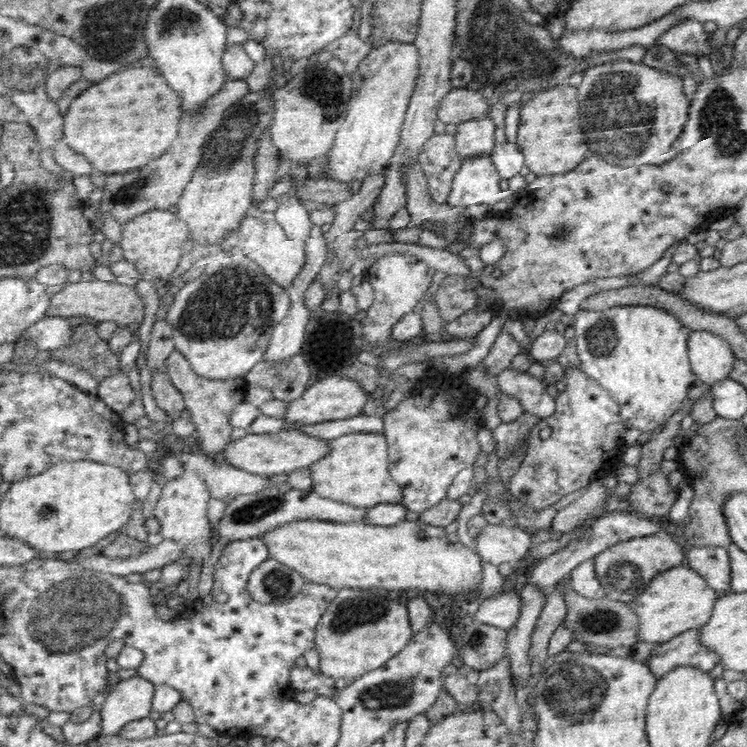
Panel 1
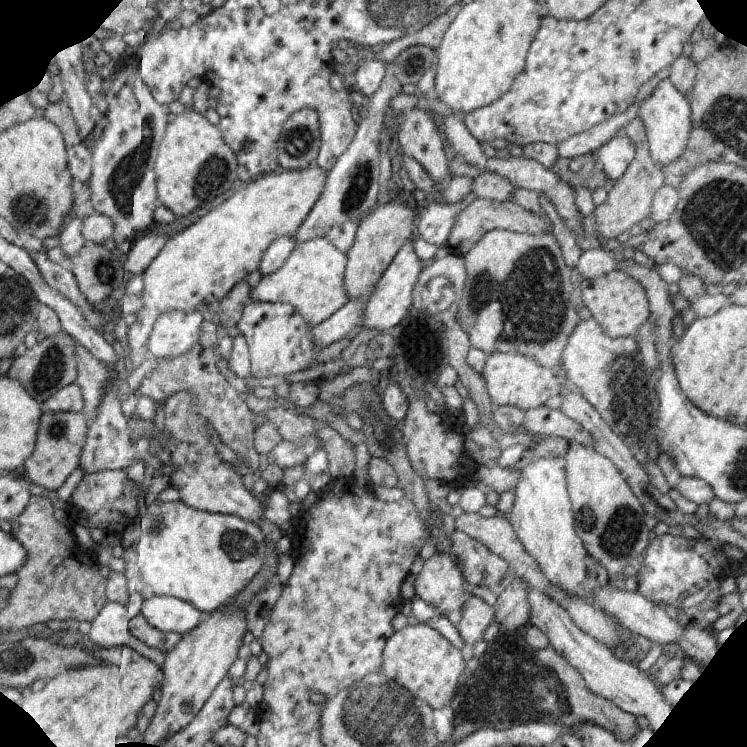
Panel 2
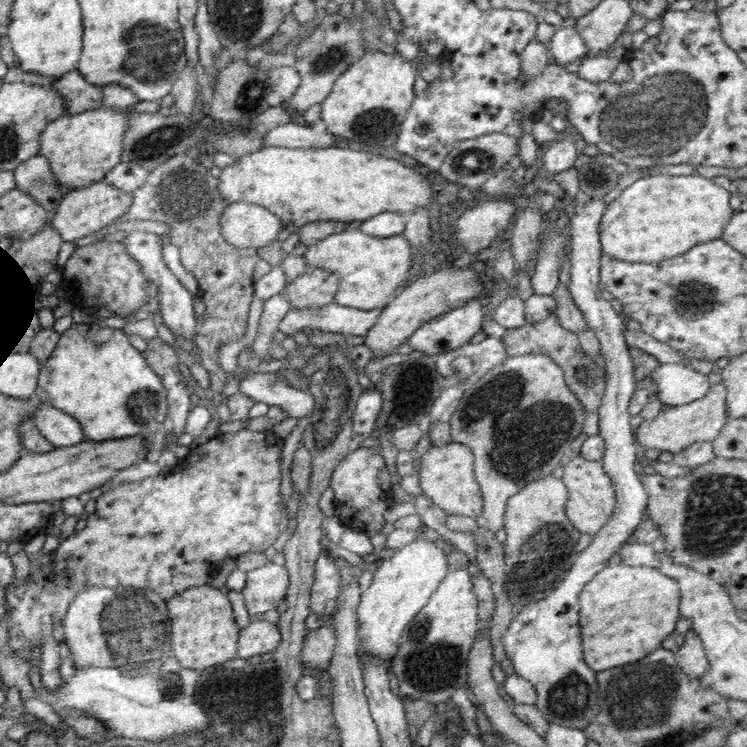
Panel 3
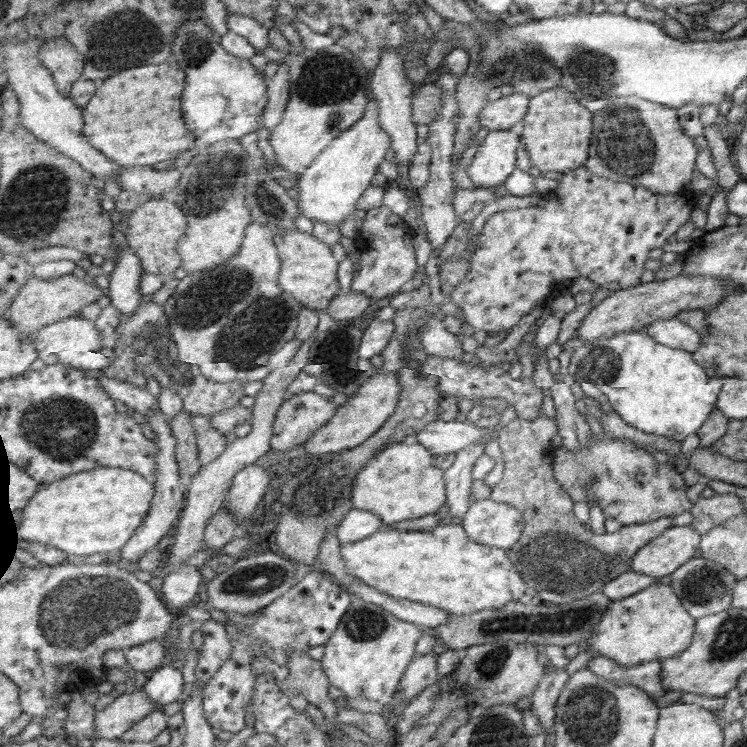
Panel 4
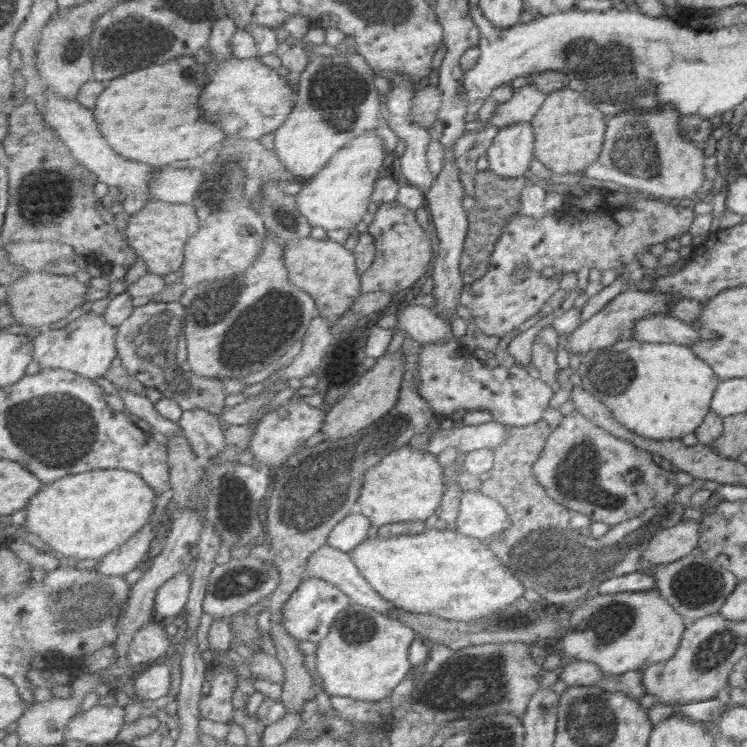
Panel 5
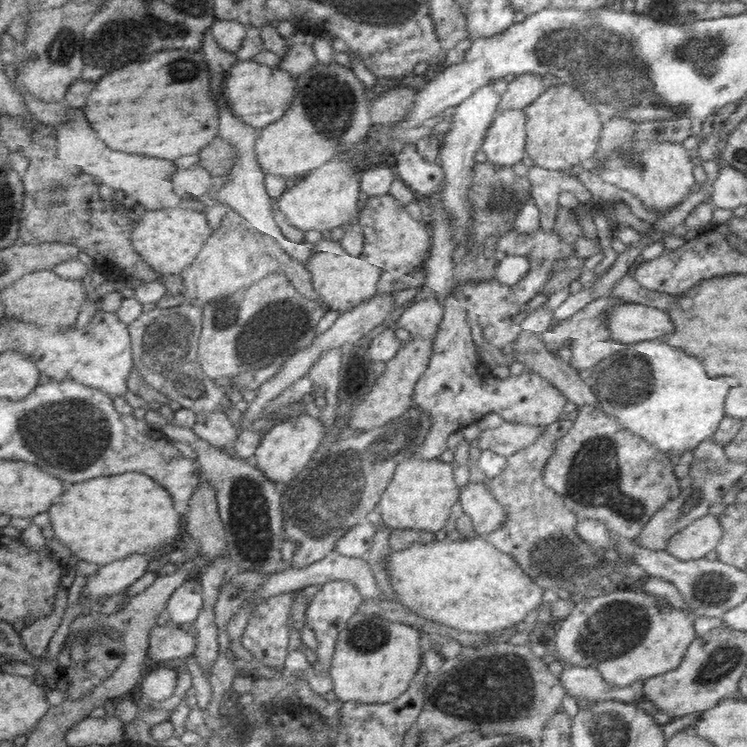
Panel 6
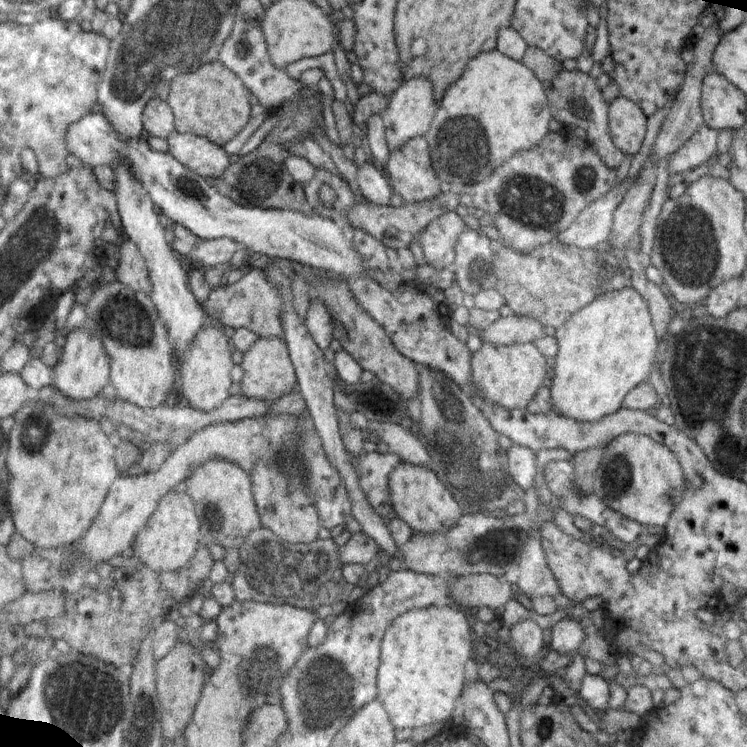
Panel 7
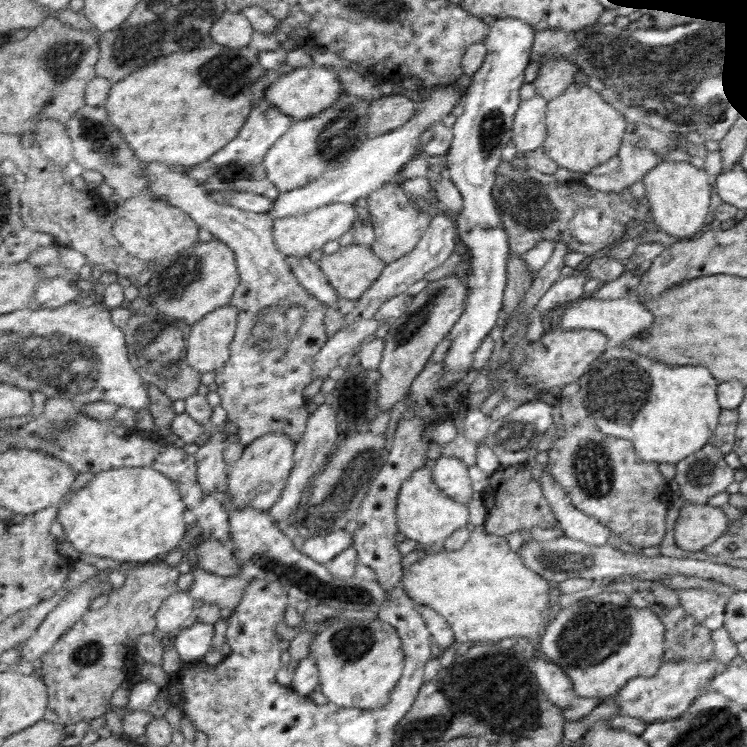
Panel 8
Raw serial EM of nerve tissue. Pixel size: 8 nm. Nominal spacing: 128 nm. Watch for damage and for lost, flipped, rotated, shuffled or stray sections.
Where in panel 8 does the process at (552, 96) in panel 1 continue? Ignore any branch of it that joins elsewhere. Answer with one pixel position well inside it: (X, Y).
(584, 132)

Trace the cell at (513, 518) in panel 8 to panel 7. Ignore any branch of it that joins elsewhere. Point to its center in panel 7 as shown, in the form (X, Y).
(553, 281)

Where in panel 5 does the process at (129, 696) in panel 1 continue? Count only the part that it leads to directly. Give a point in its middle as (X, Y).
(101, 725)

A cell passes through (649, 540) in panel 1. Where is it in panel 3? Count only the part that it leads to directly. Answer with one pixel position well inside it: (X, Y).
(82, 210)

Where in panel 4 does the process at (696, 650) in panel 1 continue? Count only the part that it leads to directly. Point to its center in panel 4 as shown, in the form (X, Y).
(647, 676)

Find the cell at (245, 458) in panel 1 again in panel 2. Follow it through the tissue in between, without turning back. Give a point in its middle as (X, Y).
(378, 236)

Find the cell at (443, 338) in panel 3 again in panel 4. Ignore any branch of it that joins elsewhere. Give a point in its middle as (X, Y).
(301, 417)

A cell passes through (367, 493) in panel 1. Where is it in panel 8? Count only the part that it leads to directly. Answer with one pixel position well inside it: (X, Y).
(426, 514)

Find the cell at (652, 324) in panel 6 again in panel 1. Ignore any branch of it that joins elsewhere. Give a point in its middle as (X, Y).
(710, 357)

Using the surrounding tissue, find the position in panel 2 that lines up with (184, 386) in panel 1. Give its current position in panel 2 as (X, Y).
(499, 209)

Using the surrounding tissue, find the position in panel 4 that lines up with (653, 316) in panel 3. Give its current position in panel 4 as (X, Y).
(99, 412)

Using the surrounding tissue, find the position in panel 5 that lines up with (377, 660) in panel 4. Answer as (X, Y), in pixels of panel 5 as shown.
(369, 660)

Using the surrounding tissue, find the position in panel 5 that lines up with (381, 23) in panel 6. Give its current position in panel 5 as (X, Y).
(392, 27)

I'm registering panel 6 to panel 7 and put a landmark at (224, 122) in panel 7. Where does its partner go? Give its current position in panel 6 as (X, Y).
(551, 146)

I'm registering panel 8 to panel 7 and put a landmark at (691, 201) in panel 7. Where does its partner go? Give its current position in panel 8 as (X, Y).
(640, 617)

